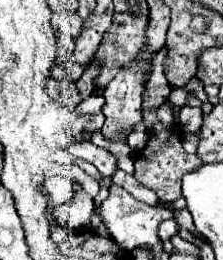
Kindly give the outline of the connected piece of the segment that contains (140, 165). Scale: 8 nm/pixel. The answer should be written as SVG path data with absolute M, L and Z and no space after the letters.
M149 111L143 115L143 123L147 125L147 133L149 133L149 141L145 145L145 149L141 149L135 155L135 179L153 189L159 195L161 203L173 203L181 197L181 175L195 171L195 167L201 165L201 161L195 155L185 153L183 145L181 145L181 131L177 125L173 127L165 127L157 121L155 111Z

